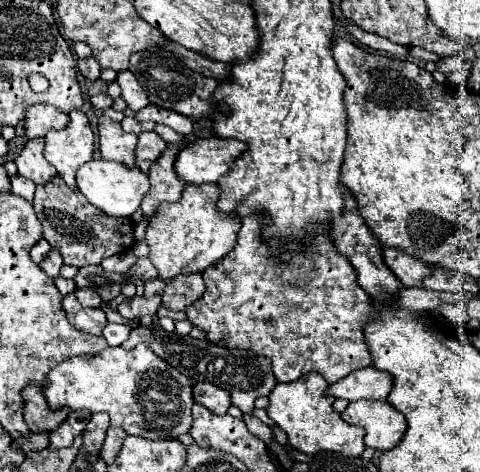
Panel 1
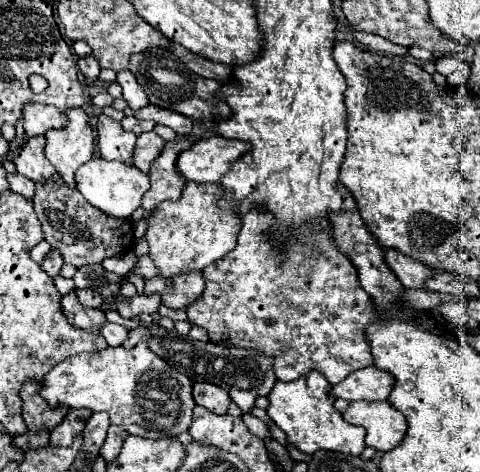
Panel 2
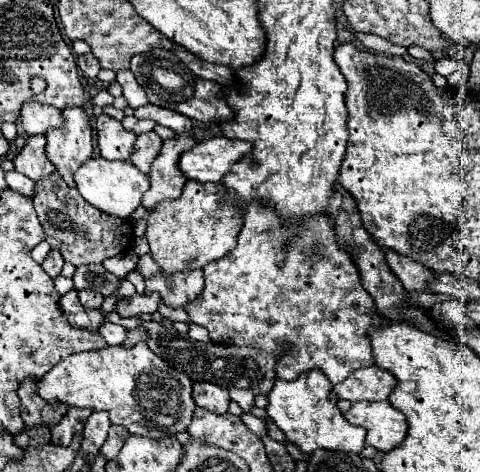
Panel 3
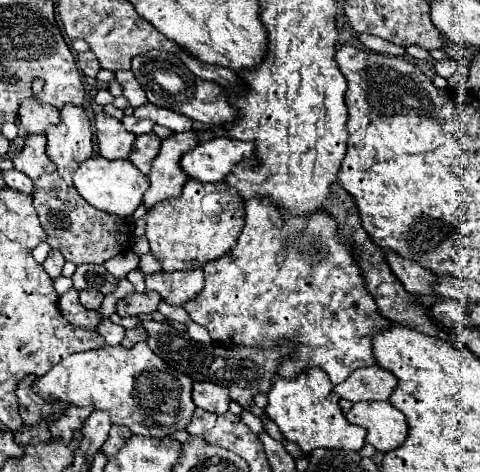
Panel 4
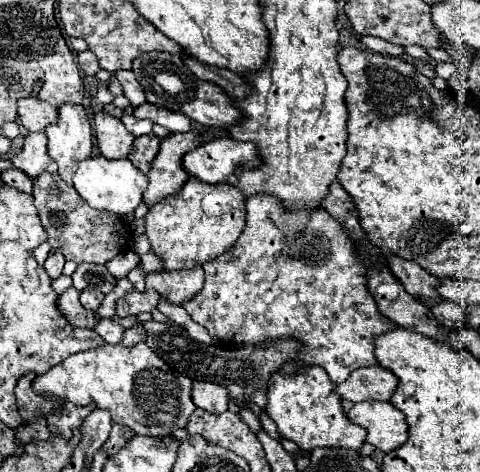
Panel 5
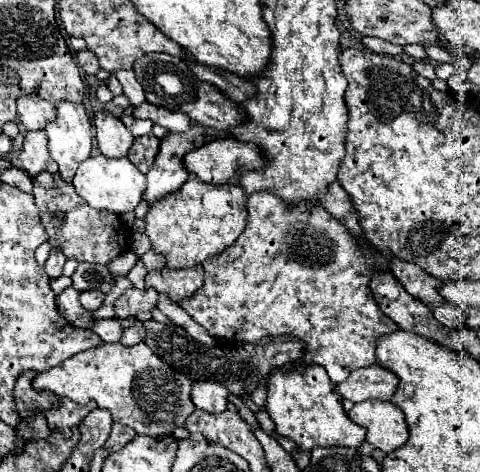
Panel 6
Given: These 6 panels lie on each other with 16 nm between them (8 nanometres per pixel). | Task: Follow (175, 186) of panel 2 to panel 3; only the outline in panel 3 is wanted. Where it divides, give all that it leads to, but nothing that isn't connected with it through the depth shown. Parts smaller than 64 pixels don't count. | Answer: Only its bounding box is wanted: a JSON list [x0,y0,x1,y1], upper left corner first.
[142,134,196,212]

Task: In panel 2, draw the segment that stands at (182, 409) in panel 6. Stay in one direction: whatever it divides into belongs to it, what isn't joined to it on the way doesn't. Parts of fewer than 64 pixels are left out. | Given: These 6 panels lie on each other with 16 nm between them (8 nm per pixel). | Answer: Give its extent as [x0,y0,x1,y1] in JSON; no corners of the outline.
[40,342,194,438]

